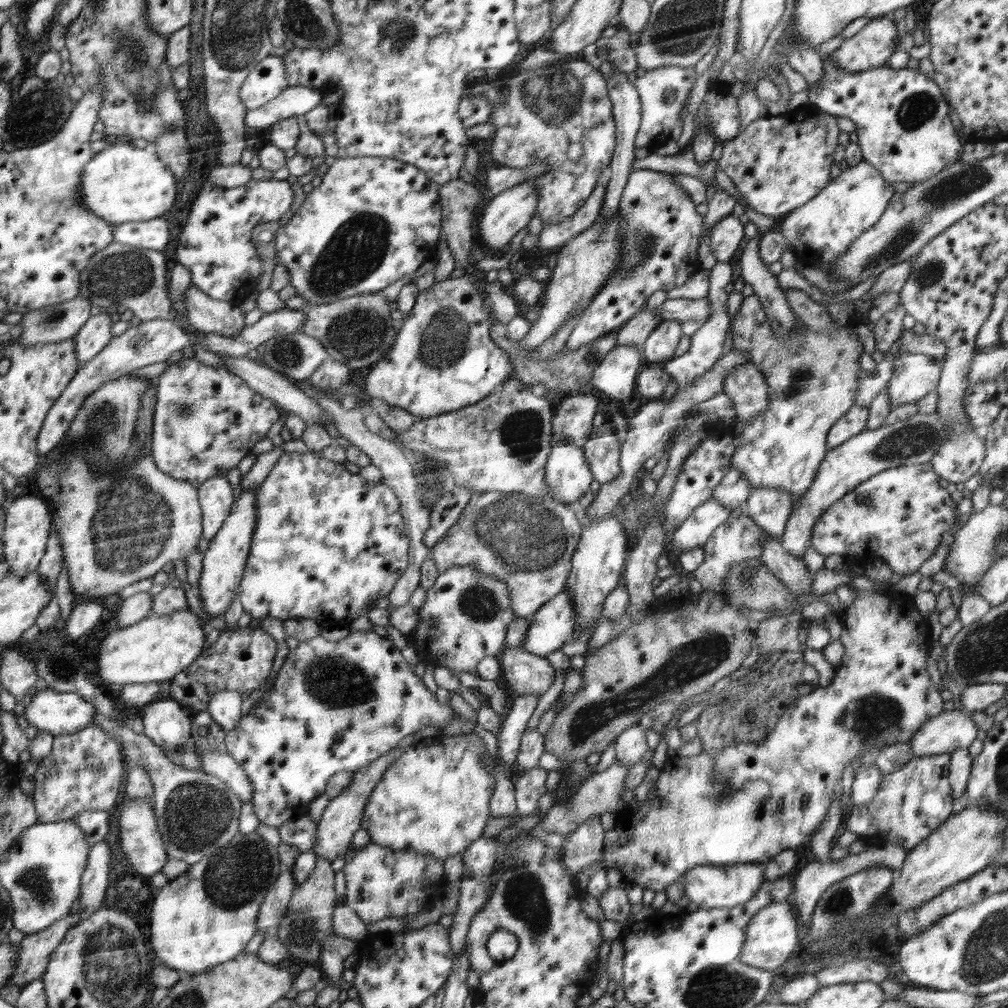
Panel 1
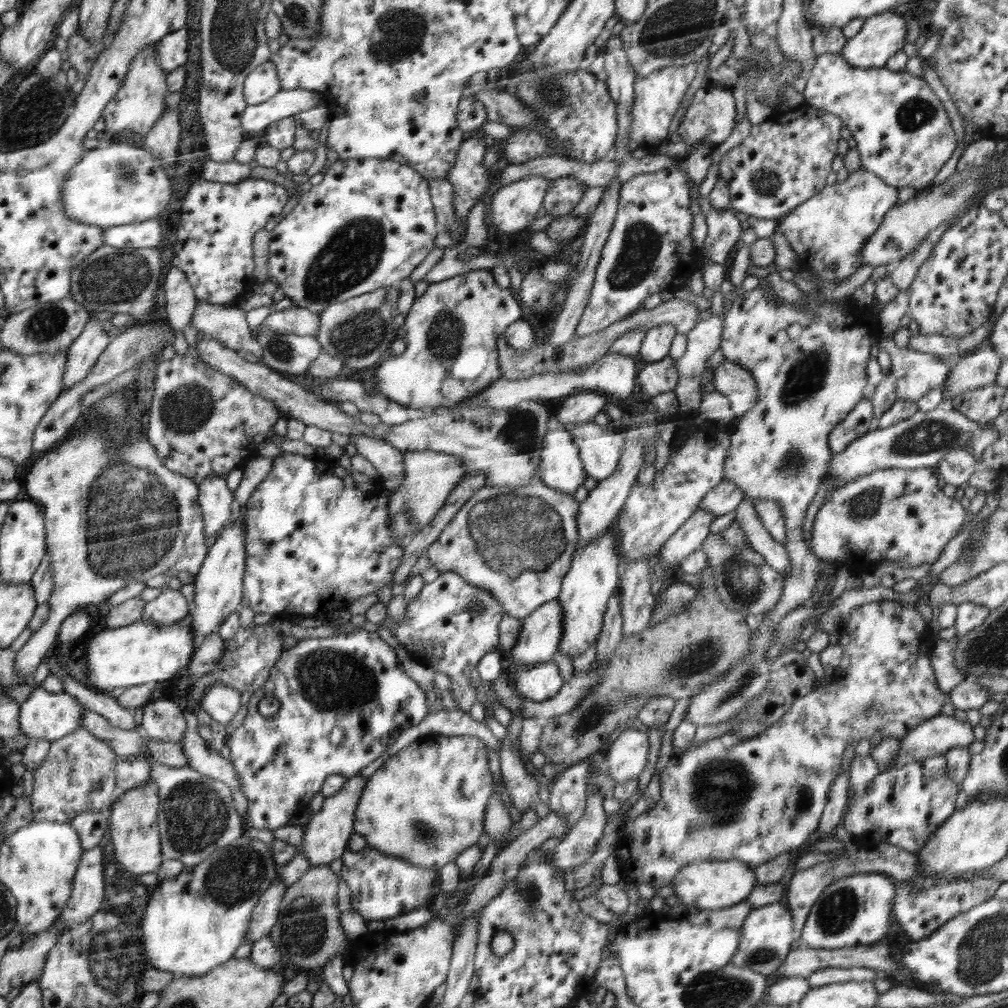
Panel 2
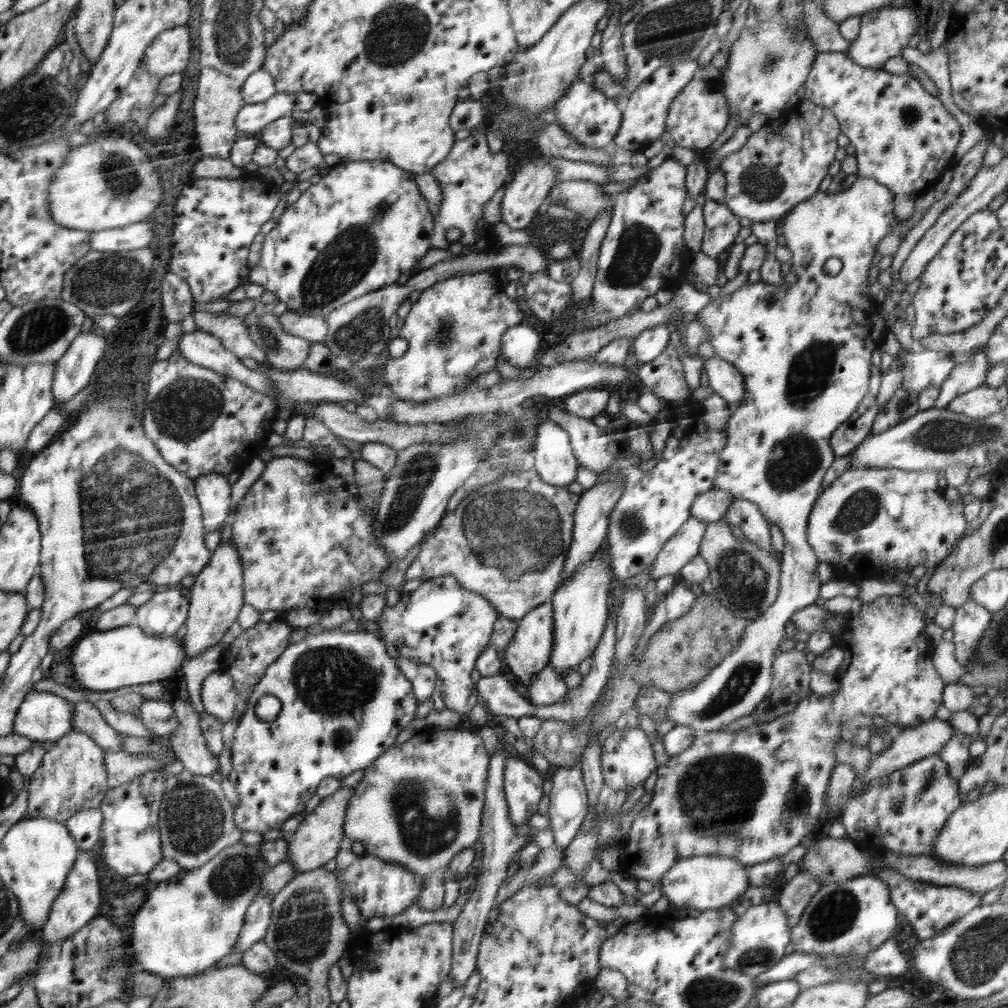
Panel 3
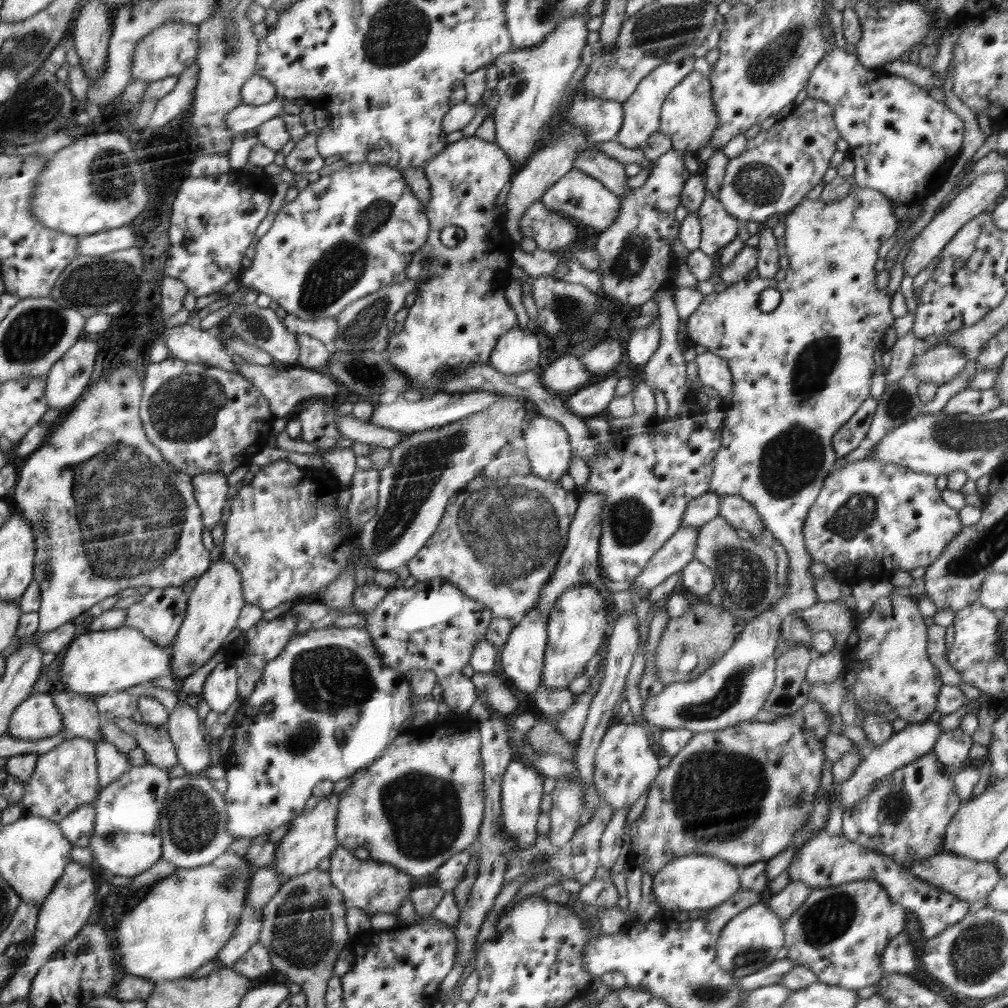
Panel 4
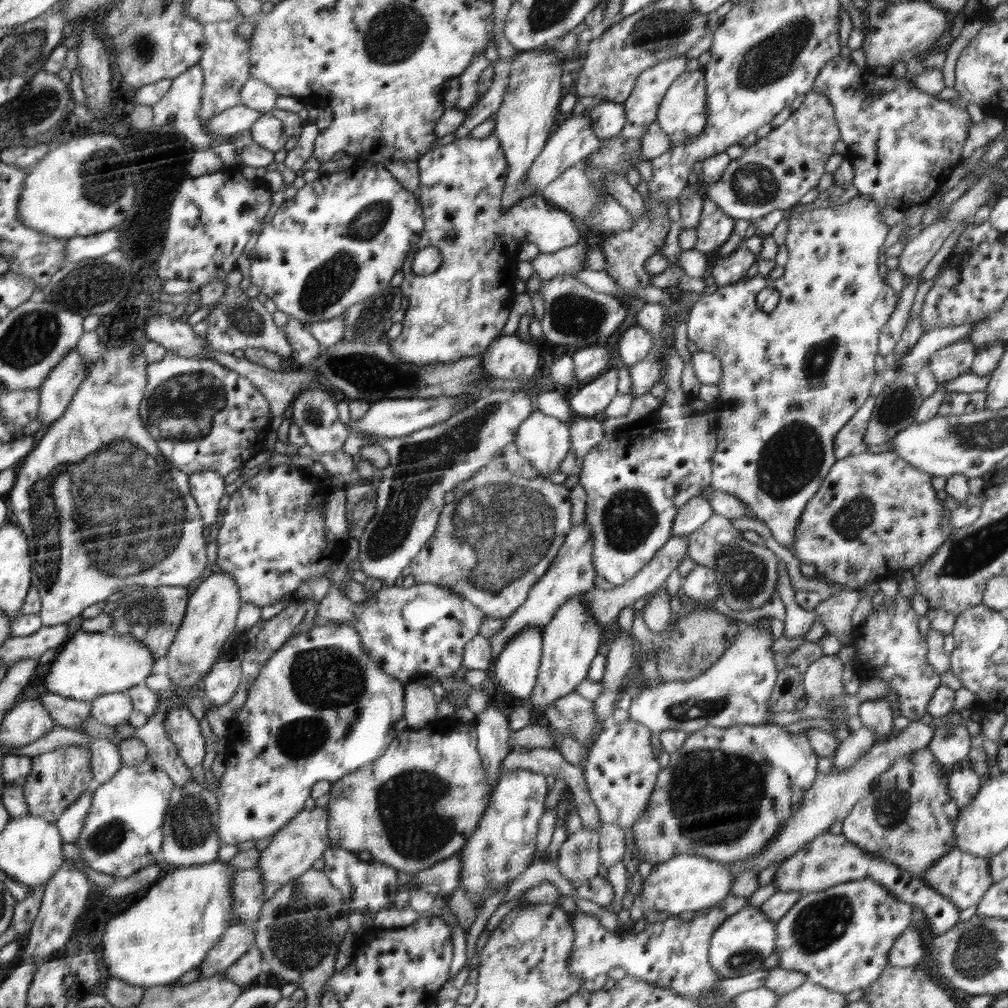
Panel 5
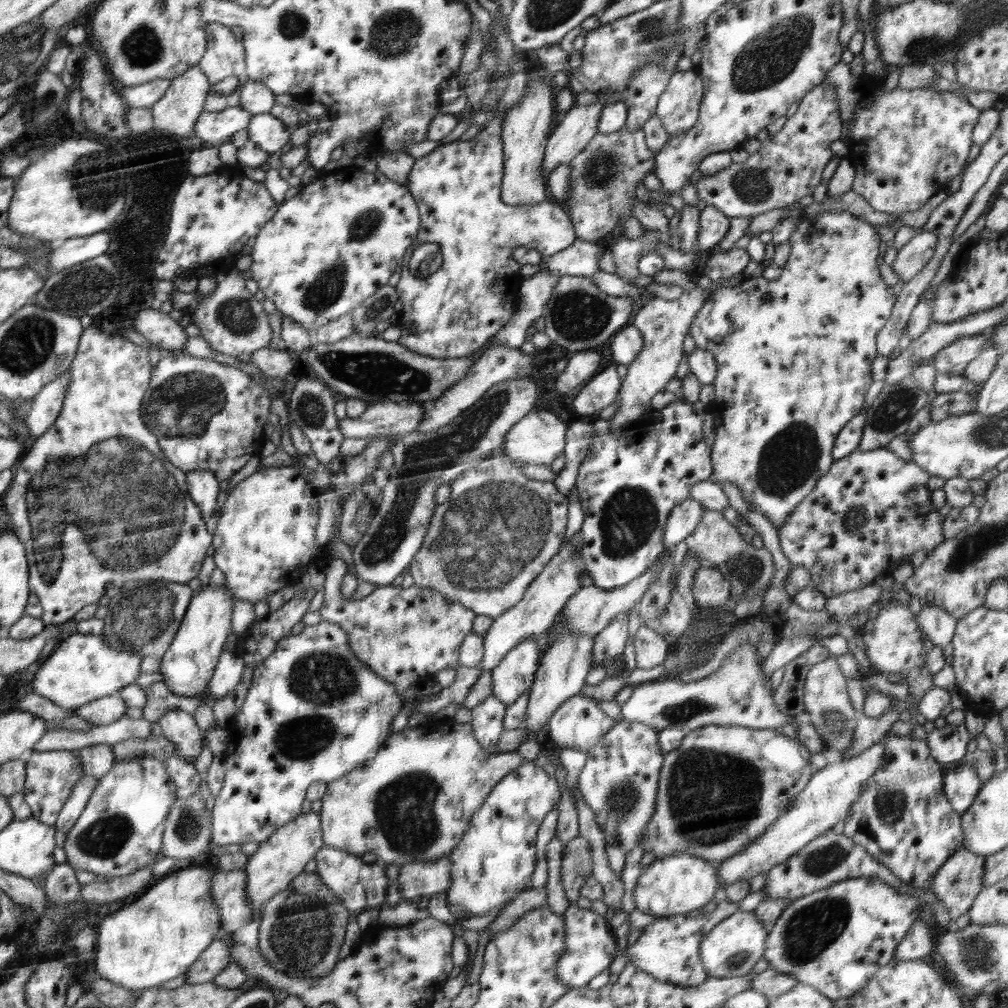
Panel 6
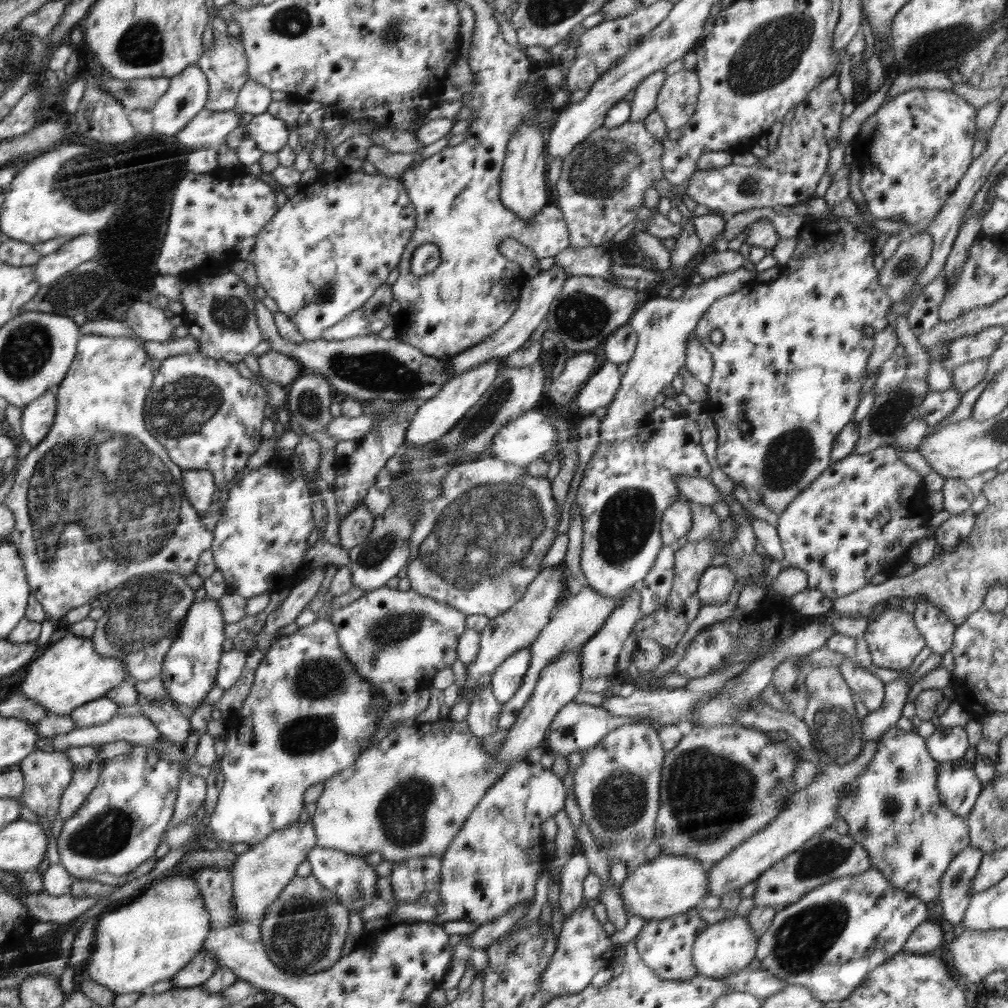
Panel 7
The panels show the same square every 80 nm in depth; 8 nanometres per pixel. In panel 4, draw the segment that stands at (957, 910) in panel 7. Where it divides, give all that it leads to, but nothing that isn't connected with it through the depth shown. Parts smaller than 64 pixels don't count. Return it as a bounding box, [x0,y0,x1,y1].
[909,850,1002,903]

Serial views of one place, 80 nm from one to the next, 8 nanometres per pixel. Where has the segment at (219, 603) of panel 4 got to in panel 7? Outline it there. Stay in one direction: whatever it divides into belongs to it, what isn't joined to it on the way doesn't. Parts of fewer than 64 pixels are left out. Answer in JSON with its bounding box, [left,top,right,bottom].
[160,599,224,715]

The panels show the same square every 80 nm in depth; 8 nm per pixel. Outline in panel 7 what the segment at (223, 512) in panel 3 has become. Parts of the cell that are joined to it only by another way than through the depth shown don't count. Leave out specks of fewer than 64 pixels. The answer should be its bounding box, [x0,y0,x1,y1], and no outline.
[184,469,216,518]

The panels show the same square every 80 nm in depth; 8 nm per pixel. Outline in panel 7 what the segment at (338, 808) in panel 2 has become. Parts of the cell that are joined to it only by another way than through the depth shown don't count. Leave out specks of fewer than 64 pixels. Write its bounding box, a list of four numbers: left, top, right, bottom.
[228,818,317,927]

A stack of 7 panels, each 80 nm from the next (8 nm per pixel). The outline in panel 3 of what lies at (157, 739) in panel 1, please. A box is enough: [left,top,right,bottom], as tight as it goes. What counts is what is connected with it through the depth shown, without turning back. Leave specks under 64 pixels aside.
[139,698,177,736]

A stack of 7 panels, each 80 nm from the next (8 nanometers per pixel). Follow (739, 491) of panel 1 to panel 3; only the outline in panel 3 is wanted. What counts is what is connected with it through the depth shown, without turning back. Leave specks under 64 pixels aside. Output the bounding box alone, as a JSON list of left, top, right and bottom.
[691,489,734,523]

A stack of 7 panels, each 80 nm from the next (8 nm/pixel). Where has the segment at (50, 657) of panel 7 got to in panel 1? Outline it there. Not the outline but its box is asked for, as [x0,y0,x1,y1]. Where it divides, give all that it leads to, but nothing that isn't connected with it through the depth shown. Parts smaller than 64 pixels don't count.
[97,610,208,684]

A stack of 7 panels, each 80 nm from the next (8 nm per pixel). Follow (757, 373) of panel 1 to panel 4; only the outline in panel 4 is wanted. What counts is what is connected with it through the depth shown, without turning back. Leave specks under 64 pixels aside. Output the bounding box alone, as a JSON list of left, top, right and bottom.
[694,351,733,397]

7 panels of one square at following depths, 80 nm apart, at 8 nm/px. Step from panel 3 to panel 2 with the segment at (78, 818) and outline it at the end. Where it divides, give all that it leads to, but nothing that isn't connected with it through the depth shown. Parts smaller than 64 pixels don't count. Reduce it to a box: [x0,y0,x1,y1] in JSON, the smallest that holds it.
[69,809,110,850]

